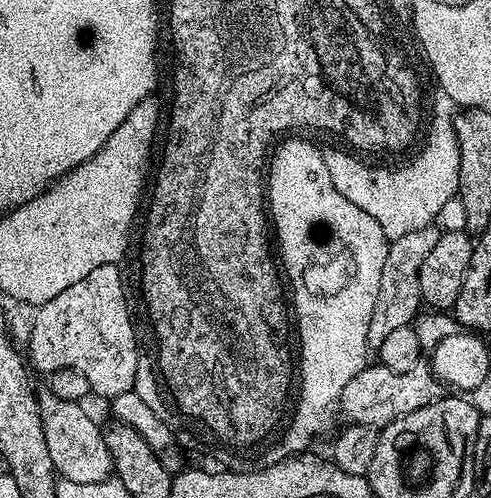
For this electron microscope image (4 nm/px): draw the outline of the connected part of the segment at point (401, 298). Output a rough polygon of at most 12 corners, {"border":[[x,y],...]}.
{"border":[[441,231],[392,240],[379,277],[370,348],[423,307],[419,269]]}

